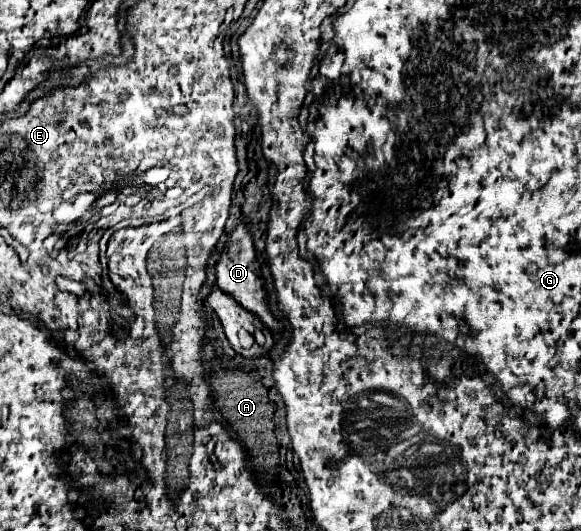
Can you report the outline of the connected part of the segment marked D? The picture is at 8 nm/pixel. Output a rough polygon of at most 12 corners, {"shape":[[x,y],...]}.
{"shape":[[247,222],[225,242],[217,286],[273,330]]}

